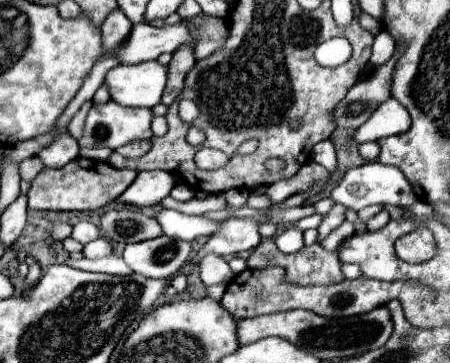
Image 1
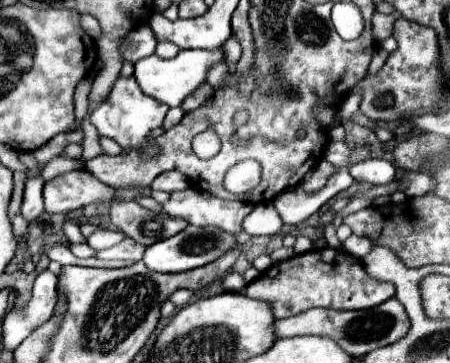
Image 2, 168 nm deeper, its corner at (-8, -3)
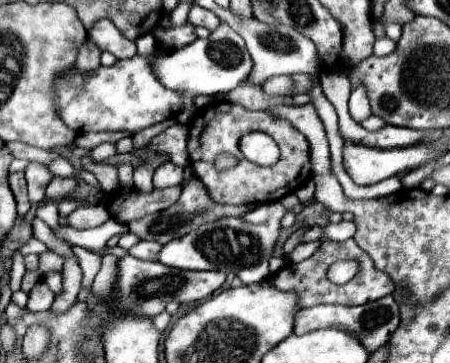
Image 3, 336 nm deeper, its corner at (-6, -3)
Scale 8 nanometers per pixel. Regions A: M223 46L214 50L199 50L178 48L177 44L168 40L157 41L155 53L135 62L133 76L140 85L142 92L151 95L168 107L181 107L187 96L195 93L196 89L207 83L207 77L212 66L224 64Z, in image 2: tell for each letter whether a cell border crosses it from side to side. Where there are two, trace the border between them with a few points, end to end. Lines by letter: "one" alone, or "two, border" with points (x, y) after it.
A: two, border (180, 48), (173, 56), (168, 58), (154, 53)

